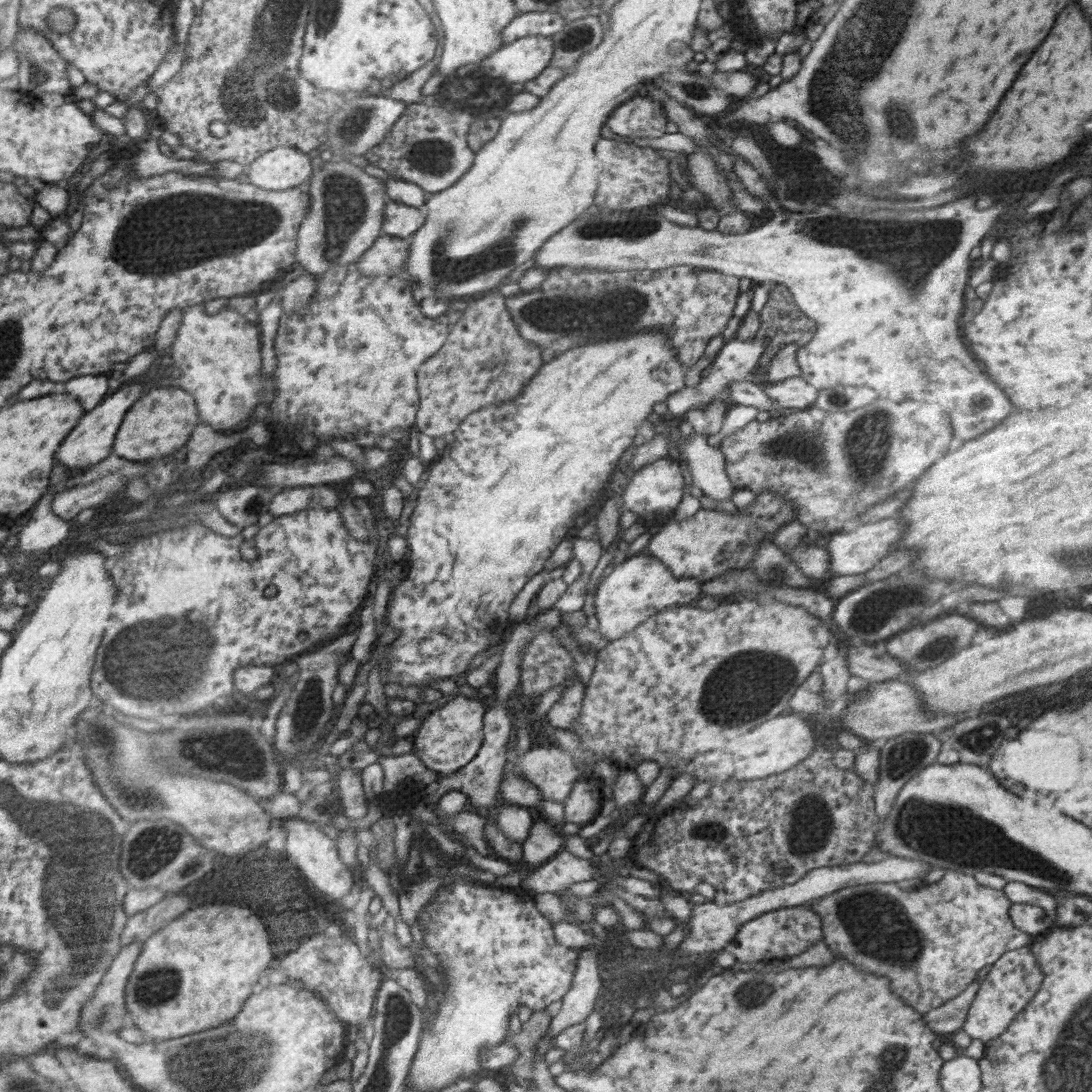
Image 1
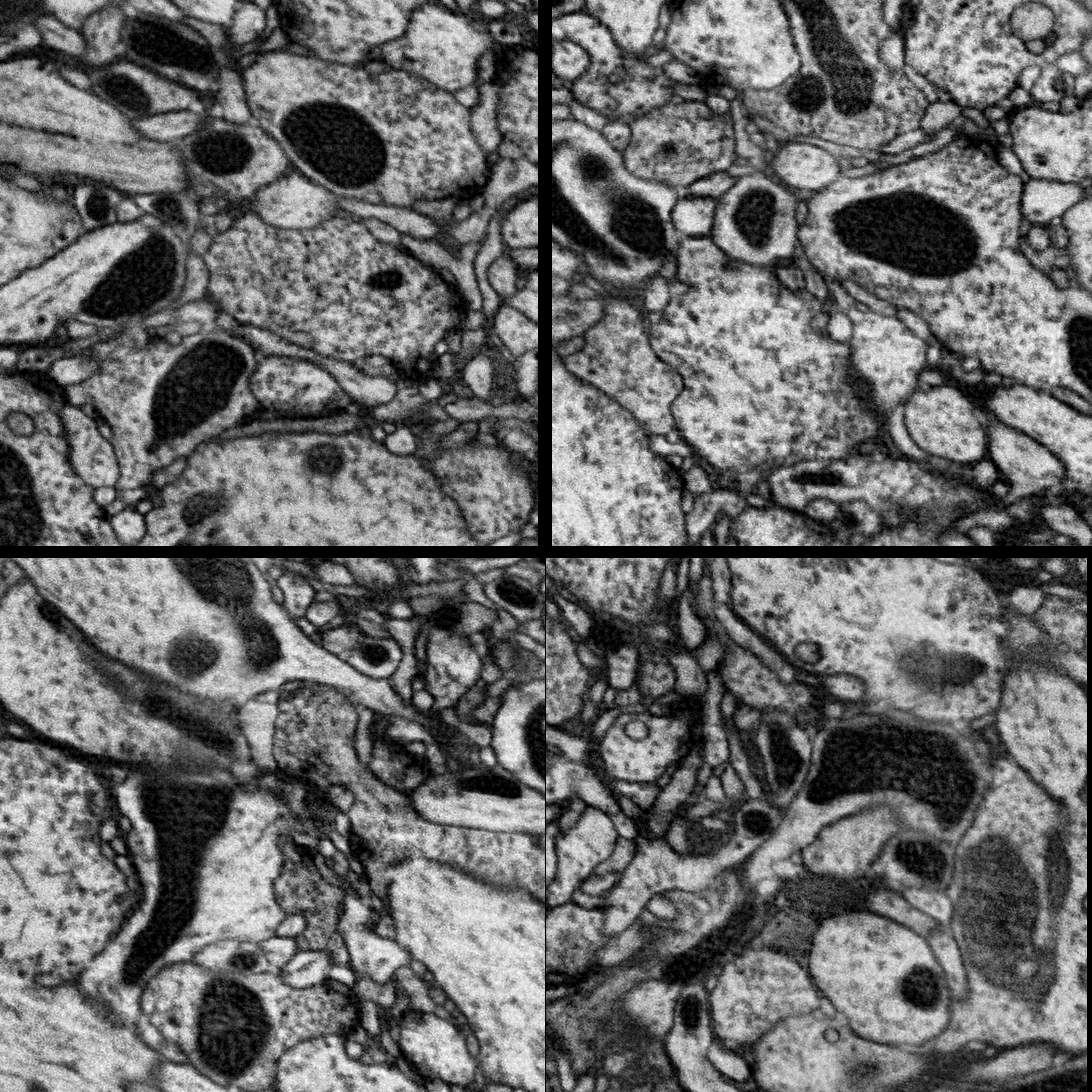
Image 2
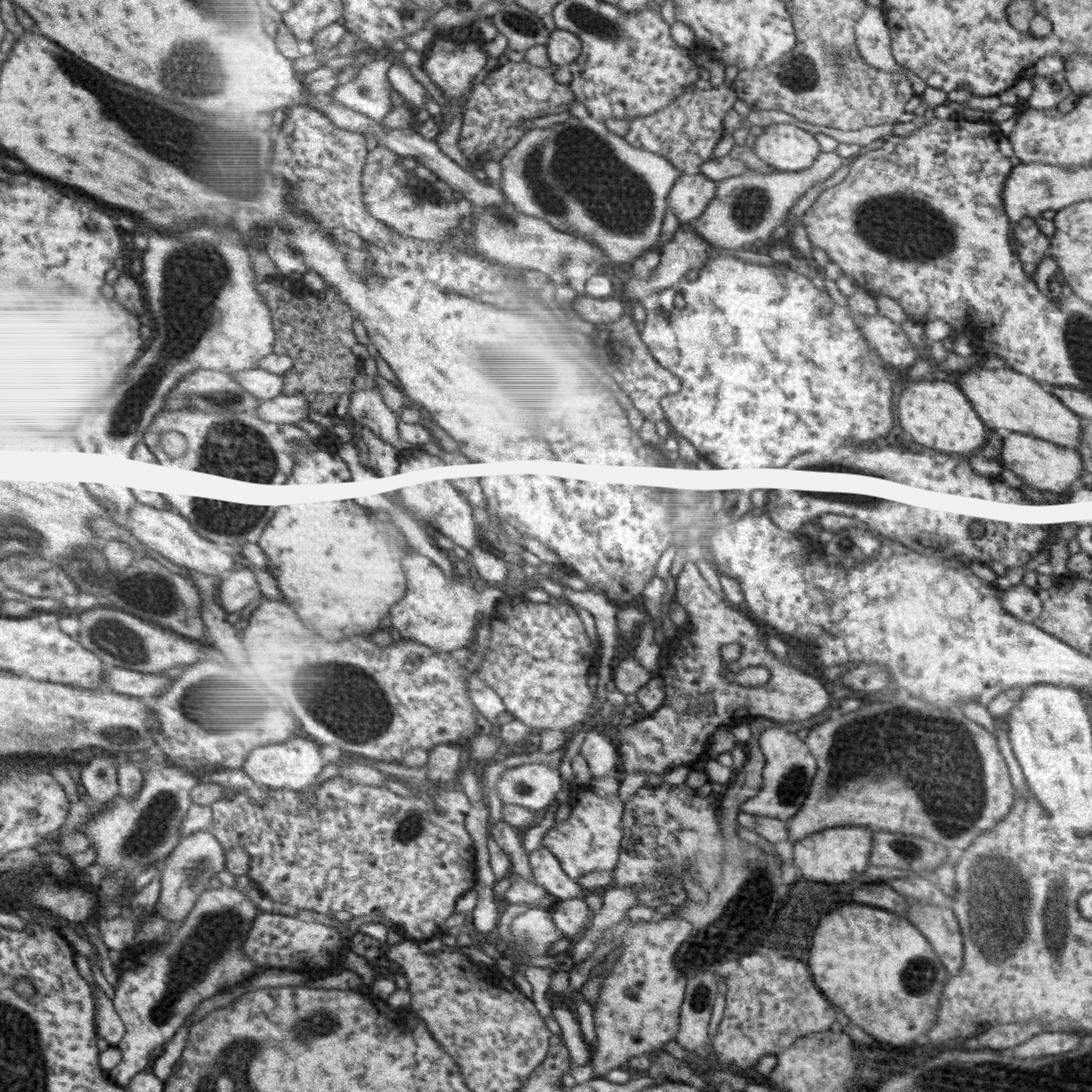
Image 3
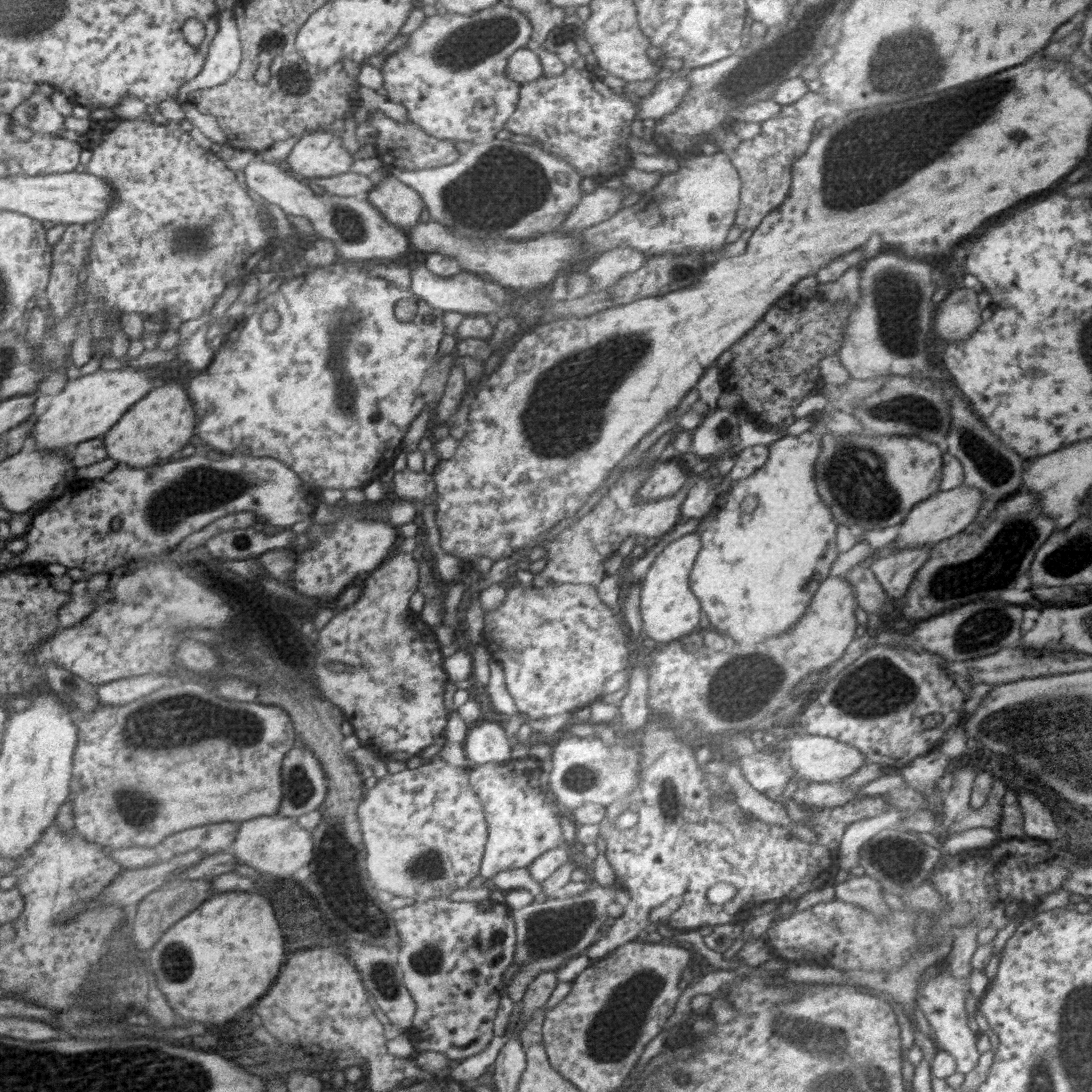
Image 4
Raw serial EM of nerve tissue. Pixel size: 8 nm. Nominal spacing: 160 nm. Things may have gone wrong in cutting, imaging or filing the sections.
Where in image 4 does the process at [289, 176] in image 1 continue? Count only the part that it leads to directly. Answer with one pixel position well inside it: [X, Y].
[318, 156]

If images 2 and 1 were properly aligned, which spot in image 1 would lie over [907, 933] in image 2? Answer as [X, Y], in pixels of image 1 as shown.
[178, 921]

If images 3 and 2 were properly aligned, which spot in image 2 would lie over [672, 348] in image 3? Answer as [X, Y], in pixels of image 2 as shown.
[678, 357]

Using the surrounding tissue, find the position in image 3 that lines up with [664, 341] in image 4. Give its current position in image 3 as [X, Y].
[427, 337]

